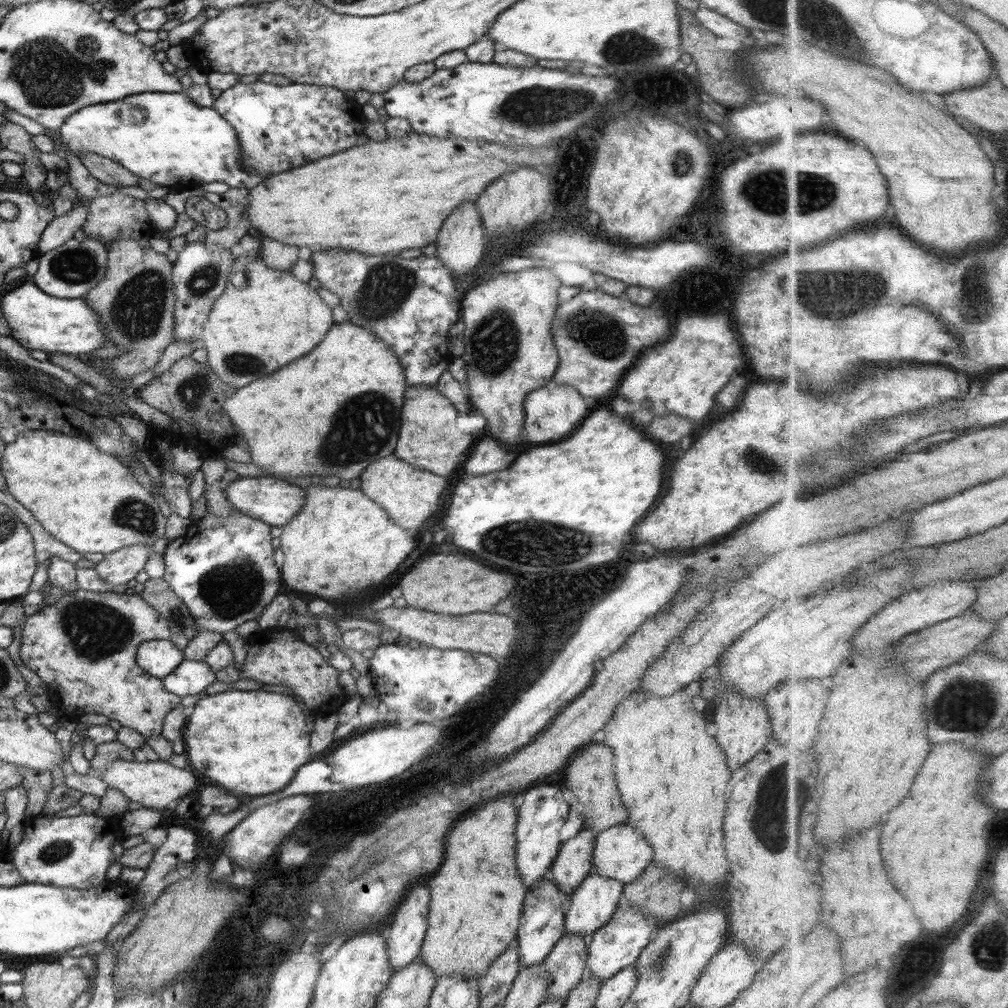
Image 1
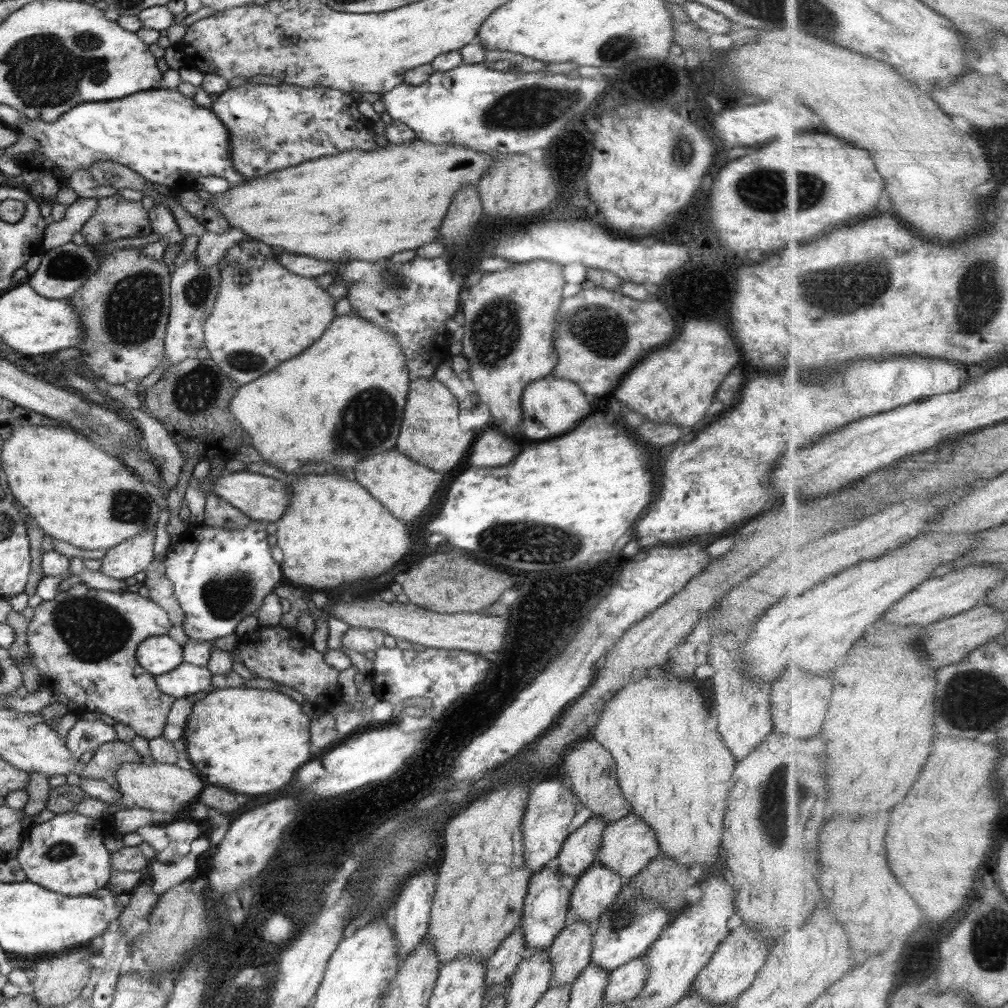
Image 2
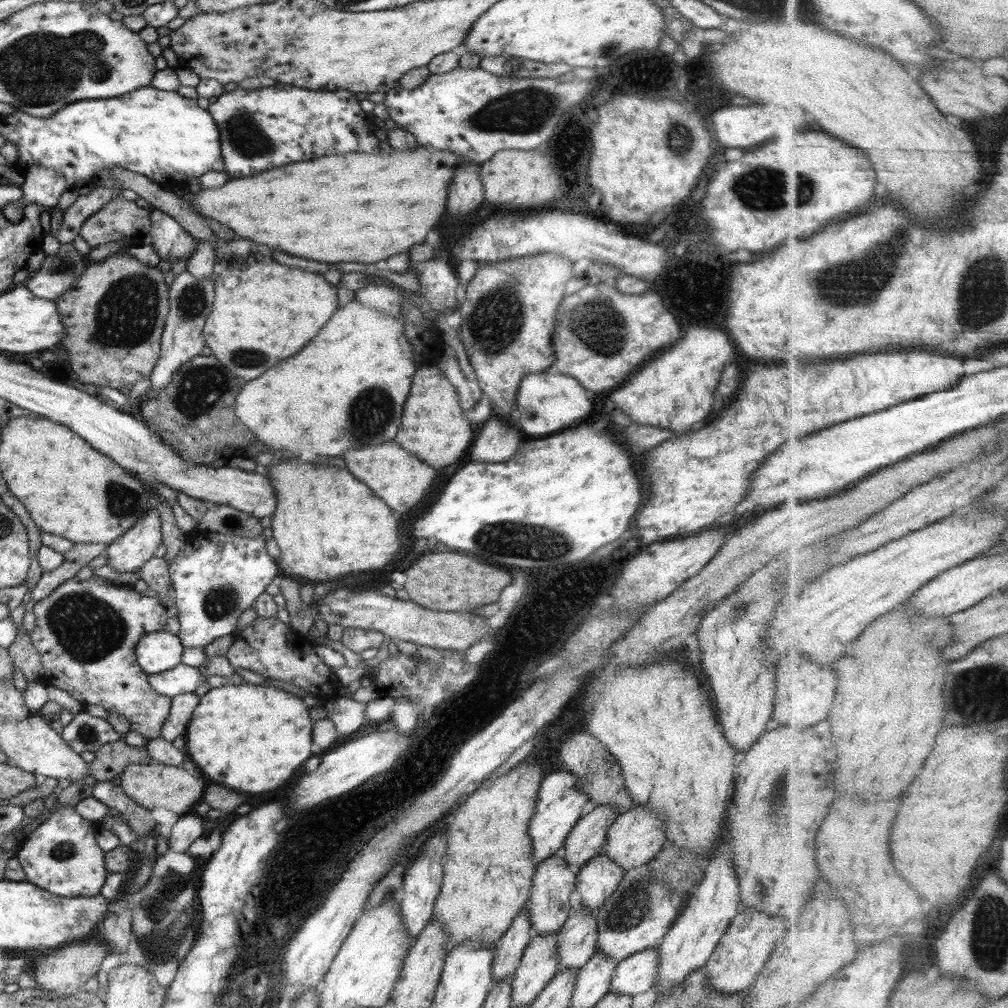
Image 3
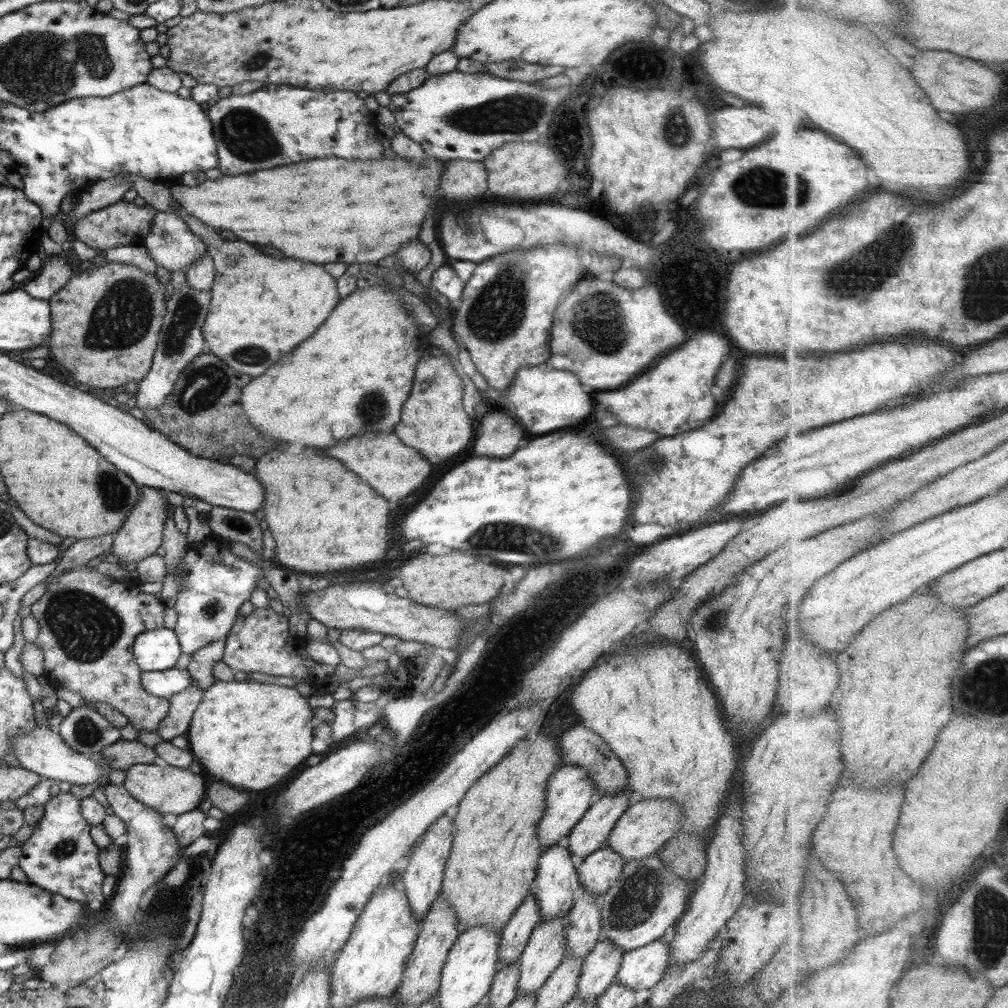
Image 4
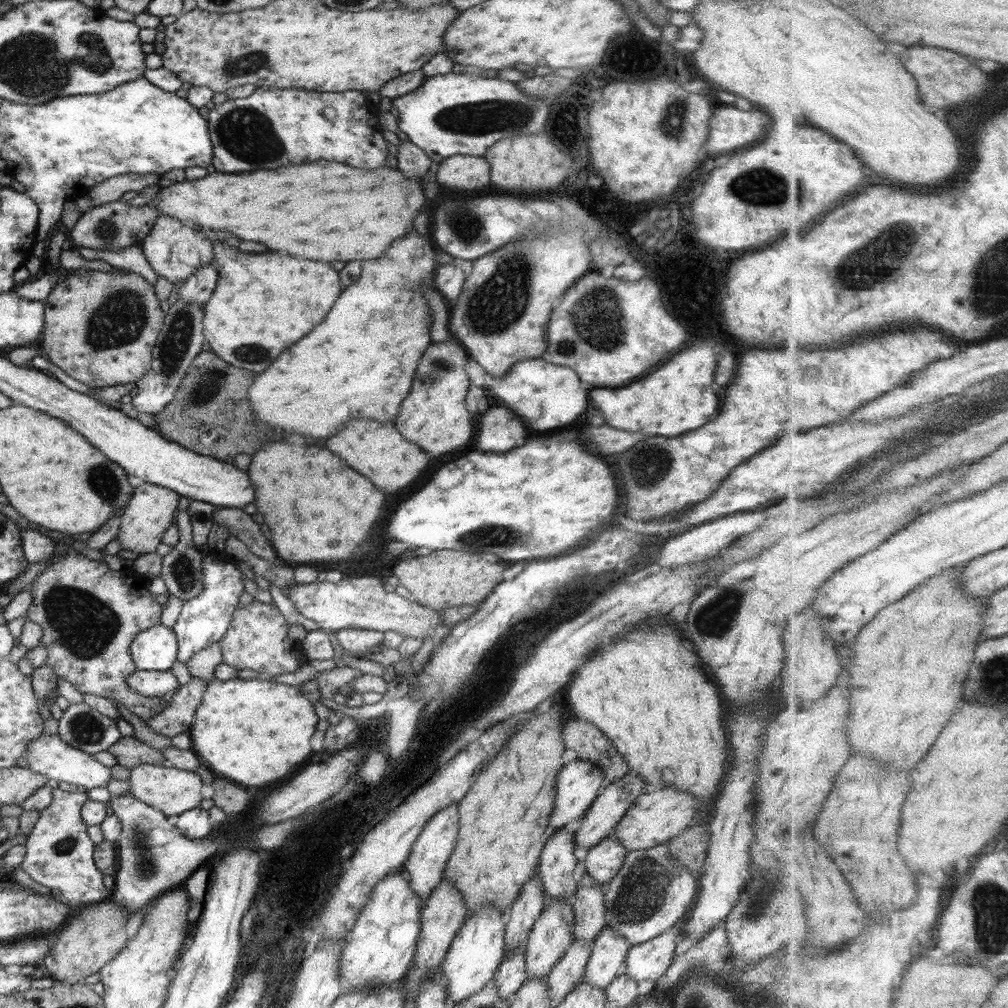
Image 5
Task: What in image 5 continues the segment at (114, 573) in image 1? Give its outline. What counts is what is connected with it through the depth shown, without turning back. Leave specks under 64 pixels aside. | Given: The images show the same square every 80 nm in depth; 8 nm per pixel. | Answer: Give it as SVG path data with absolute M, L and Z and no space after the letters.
M149 482L133 487L132 496L123 508L121 525L116 538L120 541L120 550L132 551L138 554L138 557L156 553L167 528L175 522L179 497L175 490Z

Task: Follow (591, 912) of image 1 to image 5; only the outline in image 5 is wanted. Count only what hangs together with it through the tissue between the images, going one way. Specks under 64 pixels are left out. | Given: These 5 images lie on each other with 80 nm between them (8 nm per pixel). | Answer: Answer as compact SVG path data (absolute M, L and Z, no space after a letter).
M614 835L601 840L583 860L585 872L604 886L622 868L626 853L627 848Z

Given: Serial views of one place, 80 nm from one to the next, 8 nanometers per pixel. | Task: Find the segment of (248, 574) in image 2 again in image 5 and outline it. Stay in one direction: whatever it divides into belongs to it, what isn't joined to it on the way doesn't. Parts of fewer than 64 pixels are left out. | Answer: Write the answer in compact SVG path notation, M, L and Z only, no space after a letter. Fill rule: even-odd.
M211 550L208 552L210 562L202 568L203 591L194 598L183 601L182 612L178 621L171 628L177 638L178 652L177 662L188 662L200 650L208 648L211 644L218 642L228 630L234 616L234 610L240 605L239 598L244 592L244 575L235 565L230 557L224 559L224 554ZM224 560L228 565L224 565Z

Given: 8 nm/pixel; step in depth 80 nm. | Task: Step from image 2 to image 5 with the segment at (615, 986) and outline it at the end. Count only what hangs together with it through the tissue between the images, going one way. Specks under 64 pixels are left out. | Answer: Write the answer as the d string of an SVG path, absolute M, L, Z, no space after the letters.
M685 919L652 940L631 946L625 958L625 973L637 982L659 979L674 960L676 938L682 934Z

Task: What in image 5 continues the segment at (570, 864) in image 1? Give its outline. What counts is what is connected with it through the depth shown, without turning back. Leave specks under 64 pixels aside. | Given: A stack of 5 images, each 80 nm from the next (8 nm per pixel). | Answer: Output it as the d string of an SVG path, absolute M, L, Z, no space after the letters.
M632 772L607 785L604 793L594 799L580 822L580 828L574 833L575 846L592 848L614 835L622 817L645 792L642 777Z

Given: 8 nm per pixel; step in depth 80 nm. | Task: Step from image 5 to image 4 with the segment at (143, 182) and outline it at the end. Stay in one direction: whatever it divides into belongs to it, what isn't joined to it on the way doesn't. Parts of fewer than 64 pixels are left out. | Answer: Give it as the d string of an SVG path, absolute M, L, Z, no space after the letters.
M118 177L107 178L96 181L89 185L78 197L76 204L69 217L66 217L66 224L69 230L69 237L72 237L73 226L79 221L79 218L106 208L123 201L124 193L133 188L133 182L128 179L119 179Z

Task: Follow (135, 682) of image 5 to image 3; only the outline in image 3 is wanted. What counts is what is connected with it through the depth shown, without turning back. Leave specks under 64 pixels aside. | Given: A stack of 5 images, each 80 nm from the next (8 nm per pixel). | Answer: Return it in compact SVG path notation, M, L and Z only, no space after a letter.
M180 663L170 670L148 674L148 683L156 693L170 698L194 693L207 680L197 667Z

